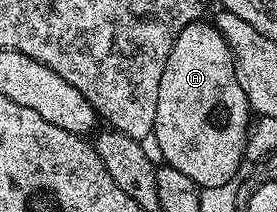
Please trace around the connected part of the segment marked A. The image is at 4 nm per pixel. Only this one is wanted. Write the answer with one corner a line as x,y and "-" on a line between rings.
199,20
188,24
176,36
170,58
164,64
164,76
160,76
160,92
156,100
156,120
152,142
162,153
161,161
167,166
184,172
202,190
220,188
236,176
243,158
246,143
252,129
250,101
240,88
240,80
234,71
234,57
230,54
224,36
214,27
213,21

